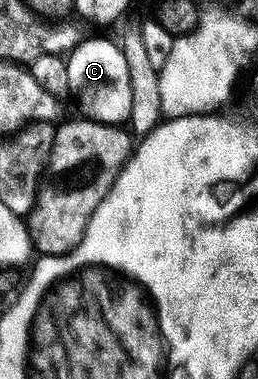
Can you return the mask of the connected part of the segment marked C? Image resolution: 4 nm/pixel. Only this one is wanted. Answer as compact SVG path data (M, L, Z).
M83 37L66 58L68 84L72 98L78 101L83 115L92 122L122 124L130 116L130 82L124 76L122 47L106 38Z

